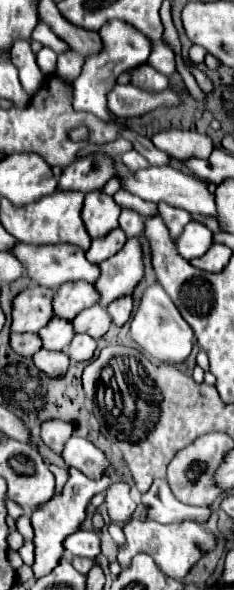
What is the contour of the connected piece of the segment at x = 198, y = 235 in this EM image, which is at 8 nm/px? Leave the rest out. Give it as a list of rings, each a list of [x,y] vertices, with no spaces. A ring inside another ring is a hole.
[[[190,222],[184,228],[184,234],[180,238],[176,238],[176,246],[184,258],[188,258],[188,260],[198,258],[198,256],[206,254],[208,248],[212,246],[212,232],[202,222]]]

